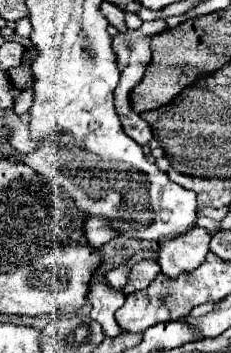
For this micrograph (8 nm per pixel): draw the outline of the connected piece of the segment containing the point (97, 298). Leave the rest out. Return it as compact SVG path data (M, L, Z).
M96 277L92 281L92 287L90 287L90 293L88 293L88 301L92 303L92 311L90 311L90 317L100 323L102 331L106 337L118 337L122 335L122 327L116 323L114 319L114 313L116 309L120 309L124 305L124 295L122 291L118 289L110 289L106 283L104 283L104 277Z

